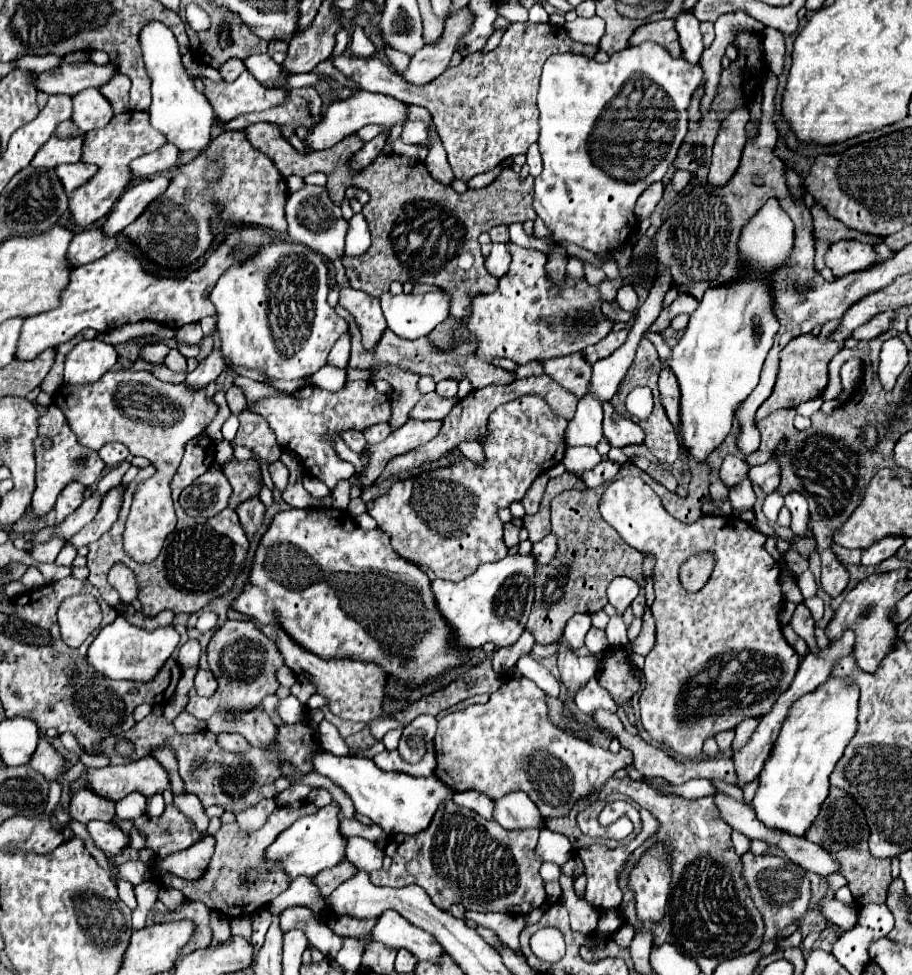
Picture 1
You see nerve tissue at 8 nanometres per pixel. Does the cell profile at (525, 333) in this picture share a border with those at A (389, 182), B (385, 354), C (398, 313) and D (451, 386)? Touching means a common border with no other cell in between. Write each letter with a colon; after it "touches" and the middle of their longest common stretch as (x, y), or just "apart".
A: touches (471, 301)
B: touches (454, 343)
C: touches (438, 324)
D: apart

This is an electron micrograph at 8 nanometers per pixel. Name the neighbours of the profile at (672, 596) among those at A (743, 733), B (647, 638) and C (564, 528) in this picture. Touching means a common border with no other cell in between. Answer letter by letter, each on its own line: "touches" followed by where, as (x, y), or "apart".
A: touches (745, 719)
B: touches (655, 630)
C: touches (614, 528)

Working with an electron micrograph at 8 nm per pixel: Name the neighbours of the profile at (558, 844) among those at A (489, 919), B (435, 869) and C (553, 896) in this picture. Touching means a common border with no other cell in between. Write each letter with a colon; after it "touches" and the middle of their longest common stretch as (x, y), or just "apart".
A: apart
B: touches (535, 847)
C: apart

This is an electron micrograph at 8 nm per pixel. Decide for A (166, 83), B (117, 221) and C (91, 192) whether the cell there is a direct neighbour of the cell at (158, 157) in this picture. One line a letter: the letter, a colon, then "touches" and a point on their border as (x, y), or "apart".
A: touches (175, 145)
B: touches (150, 175)
C: touches (141, 156)

